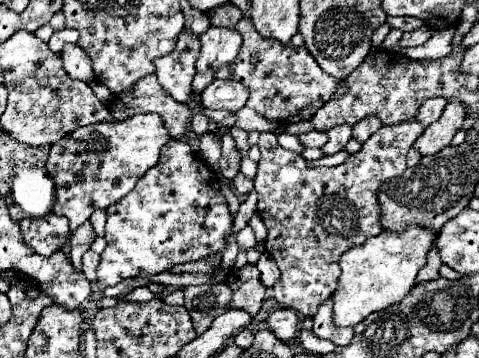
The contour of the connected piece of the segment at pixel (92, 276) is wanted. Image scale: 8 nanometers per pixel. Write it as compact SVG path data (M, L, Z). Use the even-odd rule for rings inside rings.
M92 250L84 252L84 256L82 256L82 272L84 272L84 276L86 276L92 284L98 282L98 280L96 280L98 264L100 264L100 256L98 256L96 252L92 252Z

